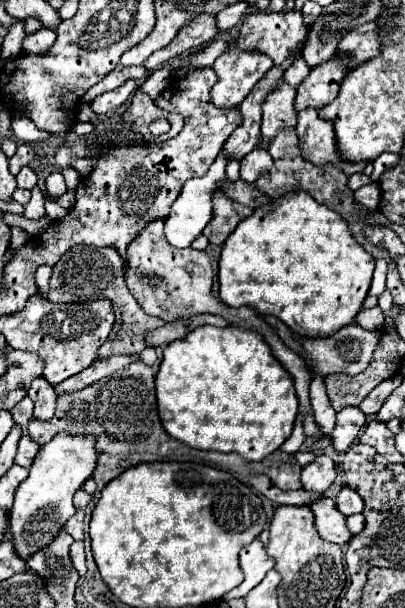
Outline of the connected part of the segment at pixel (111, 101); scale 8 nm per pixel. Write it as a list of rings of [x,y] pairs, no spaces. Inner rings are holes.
[[[127,81],[127,83],[121,85],[119,89],[107,91],[107,93],[103,93],[103,95],[95,97],[89,107],[91,107],[91,111],[97,113],[97,115],[111,113],[111,111],[115,111],[119,105],[123,105],[123,103],[127,101],[127,97],[129,97],[137,87],[139,87],[139,81]]]

